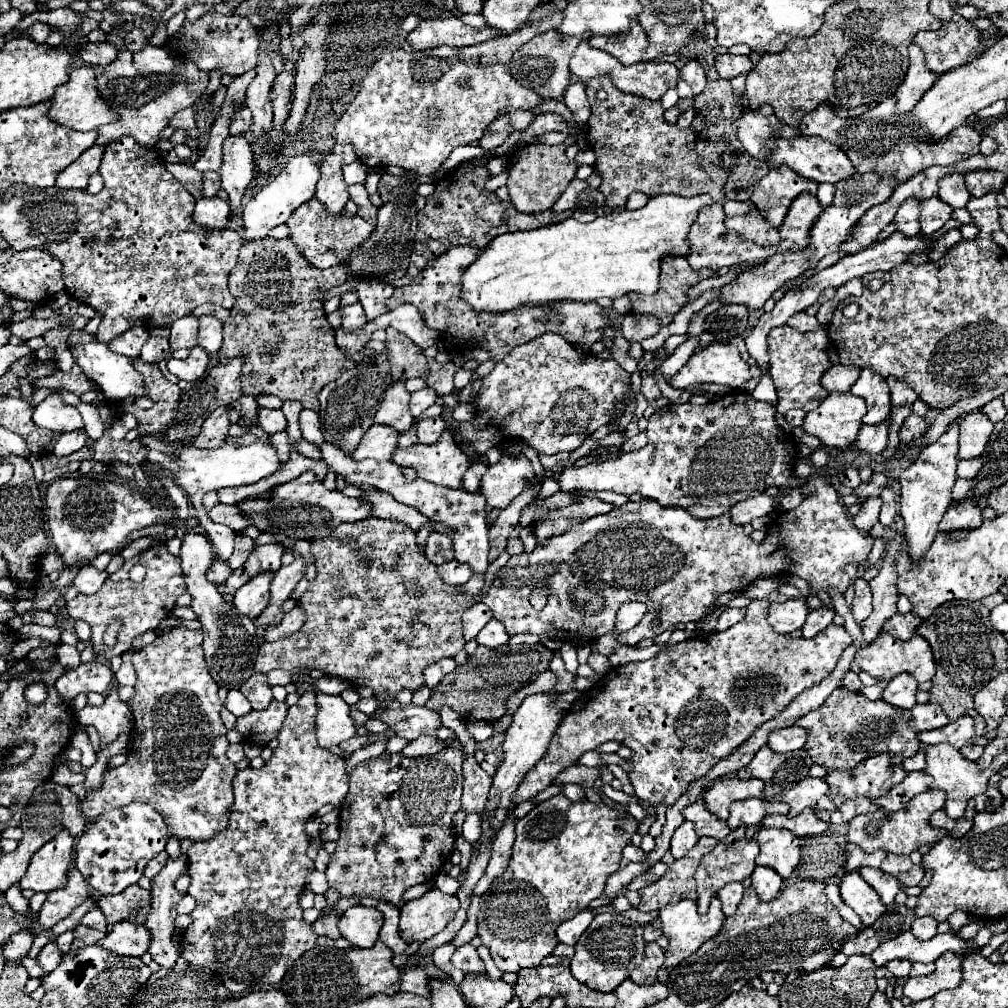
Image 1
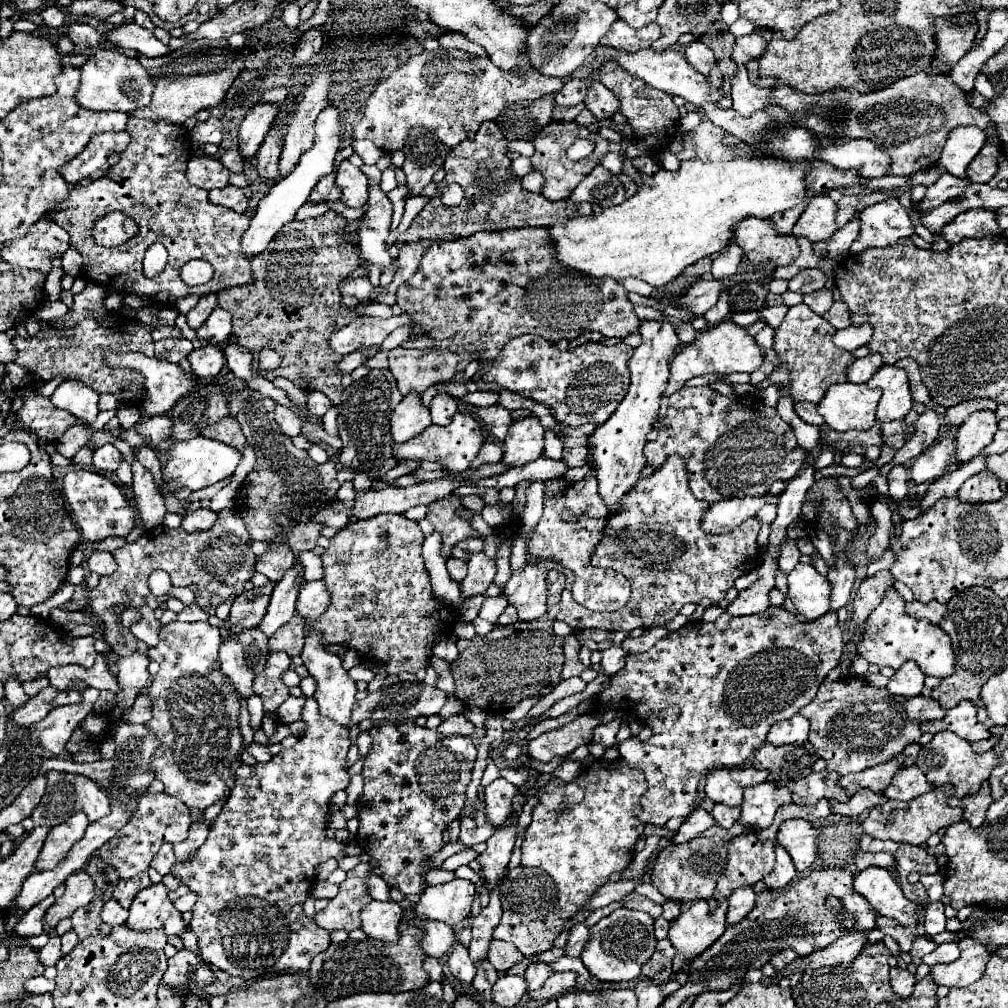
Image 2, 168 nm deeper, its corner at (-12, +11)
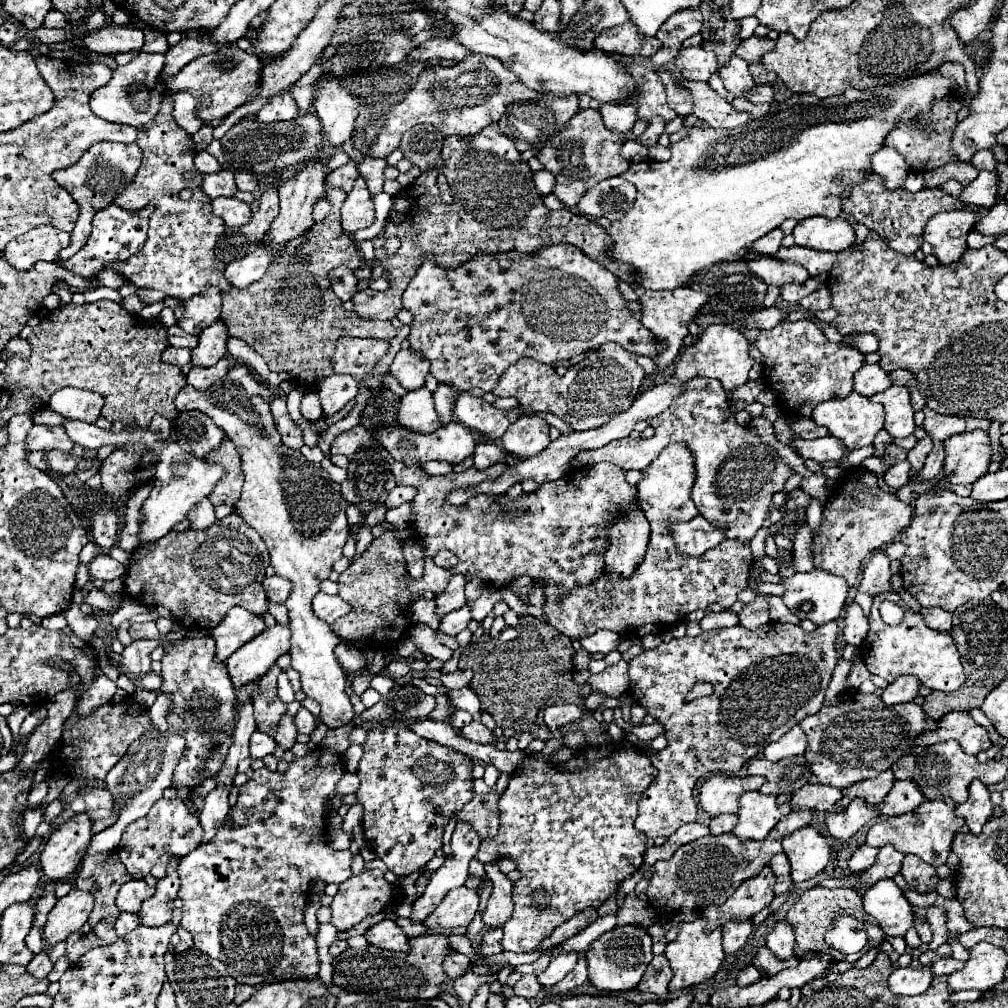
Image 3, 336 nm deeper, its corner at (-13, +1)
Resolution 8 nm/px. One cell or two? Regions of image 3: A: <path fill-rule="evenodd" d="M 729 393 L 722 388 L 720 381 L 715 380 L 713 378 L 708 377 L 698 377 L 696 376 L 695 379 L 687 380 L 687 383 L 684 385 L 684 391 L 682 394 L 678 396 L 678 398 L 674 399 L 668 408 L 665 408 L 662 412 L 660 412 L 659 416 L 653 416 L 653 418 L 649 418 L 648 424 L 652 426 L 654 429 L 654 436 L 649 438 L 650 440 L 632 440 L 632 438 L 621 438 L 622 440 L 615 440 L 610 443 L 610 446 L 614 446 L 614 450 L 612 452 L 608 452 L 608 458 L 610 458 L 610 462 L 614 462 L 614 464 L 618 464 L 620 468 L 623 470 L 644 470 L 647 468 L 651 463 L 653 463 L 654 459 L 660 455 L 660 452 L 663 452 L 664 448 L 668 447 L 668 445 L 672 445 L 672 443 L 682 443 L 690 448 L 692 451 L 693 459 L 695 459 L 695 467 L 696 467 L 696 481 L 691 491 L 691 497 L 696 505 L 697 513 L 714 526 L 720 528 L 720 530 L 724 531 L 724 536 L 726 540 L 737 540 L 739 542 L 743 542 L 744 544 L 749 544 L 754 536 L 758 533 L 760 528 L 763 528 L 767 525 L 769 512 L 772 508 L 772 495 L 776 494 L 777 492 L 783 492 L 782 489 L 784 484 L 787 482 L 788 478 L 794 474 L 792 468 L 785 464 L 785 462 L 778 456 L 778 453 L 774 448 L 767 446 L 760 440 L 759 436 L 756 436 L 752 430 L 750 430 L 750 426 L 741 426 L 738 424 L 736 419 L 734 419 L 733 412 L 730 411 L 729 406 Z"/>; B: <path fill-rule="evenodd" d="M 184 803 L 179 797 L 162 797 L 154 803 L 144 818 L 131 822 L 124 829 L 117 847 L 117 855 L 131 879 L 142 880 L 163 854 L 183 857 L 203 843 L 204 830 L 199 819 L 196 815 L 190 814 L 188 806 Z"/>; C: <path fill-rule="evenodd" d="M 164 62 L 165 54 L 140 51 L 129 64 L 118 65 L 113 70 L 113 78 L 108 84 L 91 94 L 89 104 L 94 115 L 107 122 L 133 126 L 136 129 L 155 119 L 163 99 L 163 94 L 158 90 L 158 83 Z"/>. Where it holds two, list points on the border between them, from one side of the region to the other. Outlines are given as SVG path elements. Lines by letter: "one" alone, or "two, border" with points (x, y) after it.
A: one
B: one
C: one

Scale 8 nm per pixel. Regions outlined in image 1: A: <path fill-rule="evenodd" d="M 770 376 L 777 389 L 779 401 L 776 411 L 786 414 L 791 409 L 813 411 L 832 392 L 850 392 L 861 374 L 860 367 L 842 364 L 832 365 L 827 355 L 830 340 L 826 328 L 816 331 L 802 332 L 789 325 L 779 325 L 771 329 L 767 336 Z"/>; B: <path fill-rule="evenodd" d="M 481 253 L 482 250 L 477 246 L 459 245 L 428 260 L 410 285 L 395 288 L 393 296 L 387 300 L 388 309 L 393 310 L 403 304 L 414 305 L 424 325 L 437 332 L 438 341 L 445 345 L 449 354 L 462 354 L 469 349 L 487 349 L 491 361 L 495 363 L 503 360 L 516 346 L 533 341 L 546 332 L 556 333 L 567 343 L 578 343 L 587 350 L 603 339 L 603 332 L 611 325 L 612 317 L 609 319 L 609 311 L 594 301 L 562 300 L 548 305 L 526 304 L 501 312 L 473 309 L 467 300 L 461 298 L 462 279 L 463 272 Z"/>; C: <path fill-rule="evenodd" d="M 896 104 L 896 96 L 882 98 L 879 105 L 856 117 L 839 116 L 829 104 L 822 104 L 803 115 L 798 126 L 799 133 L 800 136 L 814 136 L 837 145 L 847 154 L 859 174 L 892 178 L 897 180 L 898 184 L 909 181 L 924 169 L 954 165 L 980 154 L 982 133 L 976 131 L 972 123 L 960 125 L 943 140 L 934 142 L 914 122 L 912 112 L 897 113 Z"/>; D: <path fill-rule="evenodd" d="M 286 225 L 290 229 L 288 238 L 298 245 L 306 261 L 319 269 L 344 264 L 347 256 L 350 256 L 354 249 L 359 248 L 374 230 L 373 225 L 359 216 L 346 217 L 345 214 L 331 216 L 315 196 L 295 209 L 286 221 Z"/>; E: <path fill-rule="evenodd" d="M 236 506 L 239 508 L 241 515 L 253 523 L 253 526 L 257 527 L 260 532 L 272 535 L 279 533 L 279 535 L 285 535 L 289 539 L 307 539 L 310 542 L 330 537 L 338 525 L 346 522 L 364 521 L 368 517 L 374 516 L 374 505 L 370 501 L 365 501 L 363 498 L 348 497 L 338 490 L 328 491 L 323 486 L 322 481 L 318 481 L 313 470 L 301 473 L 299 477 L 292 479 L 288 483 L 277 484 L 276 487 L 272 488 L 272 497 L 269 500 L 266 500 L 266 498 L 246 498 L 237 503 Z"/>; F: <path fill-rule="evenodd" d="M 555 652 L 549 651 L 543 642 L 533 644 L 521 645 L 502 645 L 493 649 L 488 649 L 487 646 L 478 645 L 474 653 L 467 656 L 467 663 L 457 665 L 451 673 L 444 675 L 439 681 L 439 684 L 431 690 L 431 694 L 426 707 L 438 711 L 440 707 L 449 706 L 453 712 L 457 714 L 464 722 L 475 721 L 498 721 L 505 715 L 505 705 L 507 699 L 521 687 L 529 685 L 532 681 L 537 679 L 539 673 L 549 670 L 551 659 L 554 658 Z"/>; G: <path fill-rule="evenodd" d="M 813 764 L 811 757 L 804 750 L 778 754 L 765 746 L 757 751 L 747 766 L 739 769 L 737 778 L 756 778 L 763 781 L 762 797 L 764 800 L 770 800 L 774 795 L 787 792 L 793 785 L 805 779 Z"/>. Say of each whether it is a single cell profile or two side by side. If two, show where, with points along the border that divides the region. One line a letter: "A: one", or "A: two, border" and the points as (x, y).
A: two, border (831, 363), (820, 379), (820, 384), (829, 392)
B: one
C: one
D: one
E: one
F: one
G: one

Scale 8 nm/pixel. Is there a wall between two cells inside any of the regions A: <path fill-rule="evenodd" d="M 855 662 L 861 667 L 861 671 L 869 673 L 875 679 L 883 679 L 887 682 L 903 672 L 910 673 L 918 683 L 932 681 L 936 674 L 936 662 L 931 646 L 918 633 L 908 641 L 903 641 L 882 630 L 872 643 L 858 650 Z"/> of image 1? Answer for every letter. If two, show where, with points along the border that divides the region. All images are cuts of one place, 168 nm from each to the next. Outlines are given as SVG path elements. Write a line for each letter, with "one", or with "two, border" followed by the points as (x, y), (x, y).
A: one

